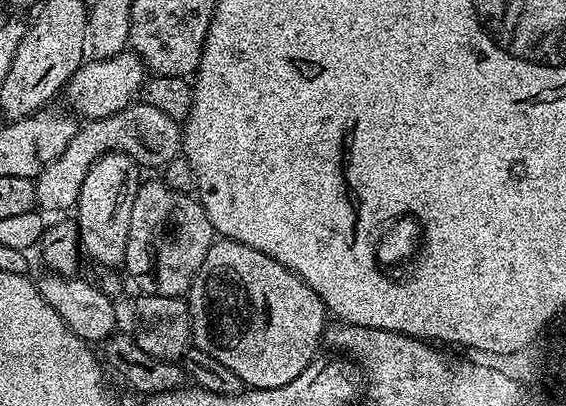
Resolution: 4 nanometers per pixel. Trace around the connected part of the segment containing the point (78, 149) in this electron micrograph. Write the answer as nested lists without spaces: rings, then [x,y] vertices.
[[[146,102],[133,103],[109,118],[87,120],[84,125],[84,128],[82,125],[76,131],[75,137],[71,139],[69,146],[65,146],[63,153],[34,177],[35,203],[44,213],[74,209],[79,203],[81,182],[85,182],[85,174],[89,174],[93,164],[106,152],[124,152],[144,169],[162,169],[183,150],[183,129],[180,121]]]

